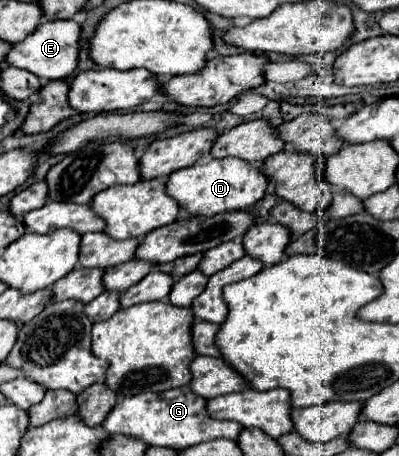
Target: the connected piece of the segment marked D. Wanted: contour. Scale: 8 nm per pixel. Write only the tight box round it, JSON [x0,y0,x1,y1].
[165,158,269,218]

